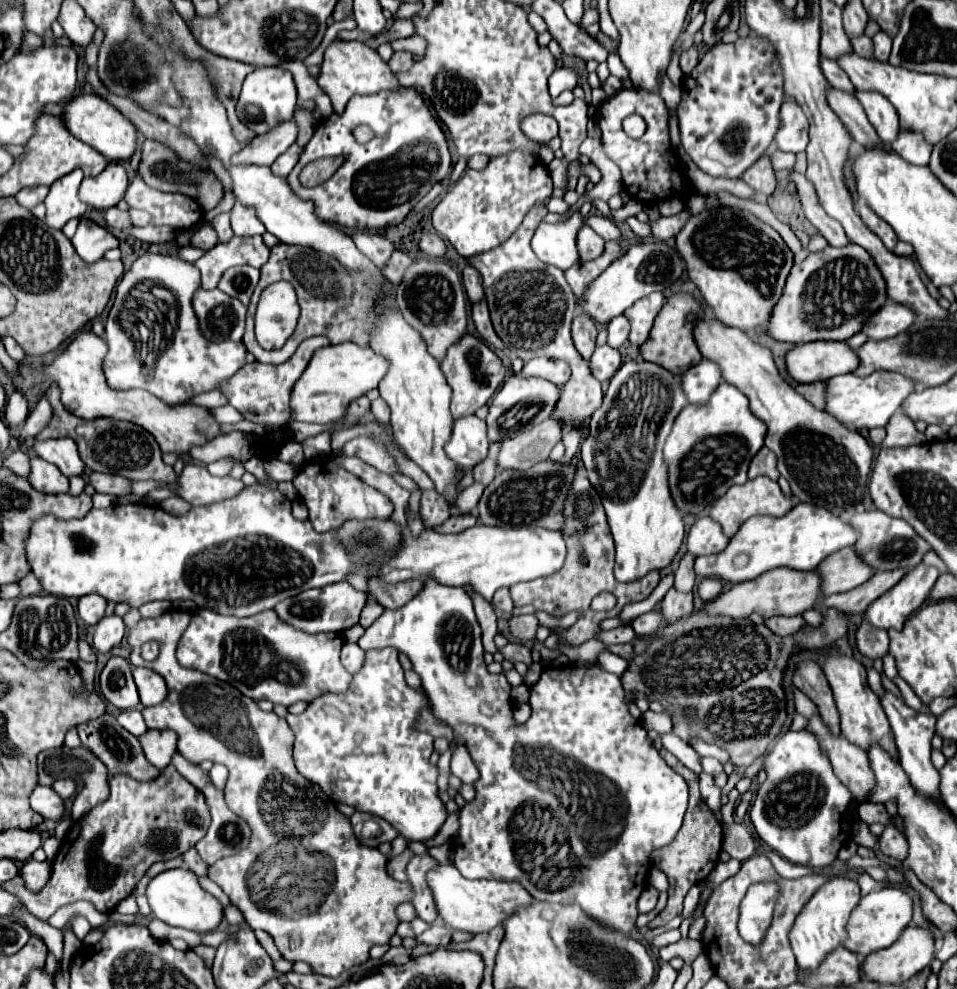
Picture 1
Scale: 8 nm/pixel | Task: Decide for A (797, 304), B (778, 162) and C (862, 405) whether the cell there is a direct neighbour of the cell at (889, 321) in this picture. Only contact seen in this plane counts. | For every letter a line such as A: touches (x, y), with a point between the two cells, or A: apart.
A: touches (874, 314)
B: apart
C: apart

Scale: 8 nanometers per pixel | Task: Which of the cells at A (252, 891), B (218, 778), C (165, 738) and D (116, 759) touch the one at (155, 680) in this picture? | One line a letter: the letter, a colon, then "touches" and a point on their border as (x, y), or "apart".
A: touches (161, 677)
B: apart
C: apart
D: apart

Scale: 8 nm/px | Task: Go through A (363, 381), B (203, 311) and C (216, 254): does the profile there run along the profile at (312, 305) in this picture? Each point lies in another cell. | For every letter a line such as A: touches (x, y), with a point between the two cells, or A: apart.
A: touches (351, 341)
B: touches (245, 324)
C: touches (267, 260)

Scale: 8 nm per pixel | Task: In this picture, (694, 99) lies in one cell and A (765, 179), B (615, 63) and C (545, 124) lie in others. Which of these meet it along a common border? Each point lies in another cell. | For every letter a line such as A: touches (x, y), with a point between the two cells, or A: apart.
A: touches (752, 164)
B: apart
C: apart

